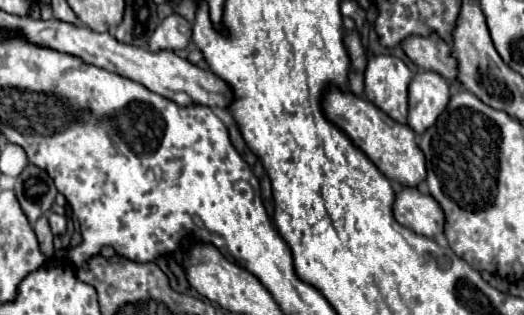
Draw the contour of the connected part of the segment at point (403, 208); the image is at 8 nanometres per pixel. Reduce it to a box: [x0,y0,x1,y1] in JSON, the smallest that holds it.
[393,187,445,237]

